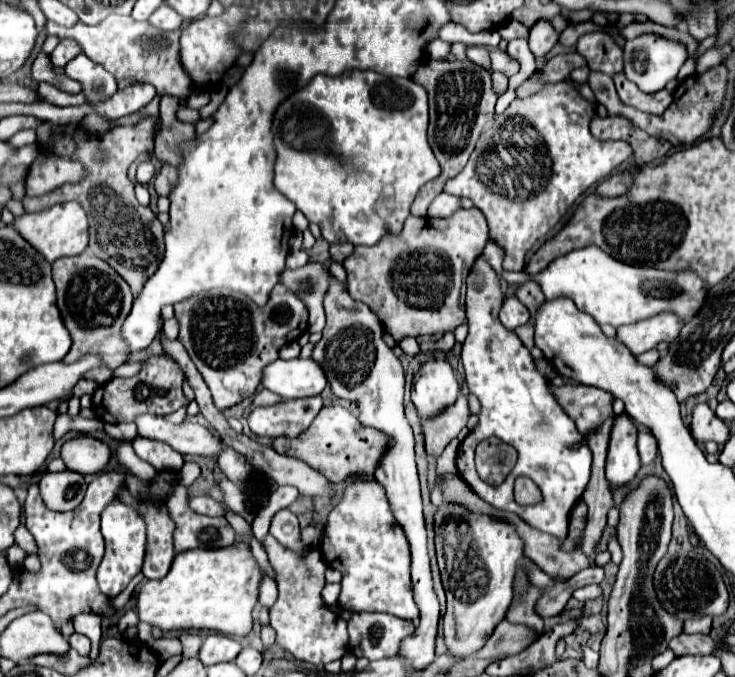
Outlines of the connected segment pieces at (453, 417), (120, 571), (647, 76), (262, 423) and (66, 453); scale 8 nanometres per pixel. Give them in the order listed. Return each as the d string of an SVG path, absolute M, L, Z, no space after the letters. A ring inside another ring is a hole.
M461 393L453 405L445 407L433 419L425 419L421 423L421 429L425 437L427 455L439 457L447 447L447 443L459 435L463 425L467 425L467 419L469 419L469 407L465 393Z
M113 499L101 513L101 533L105 537L105 557L97 571L97 583L105 595L115 597L141 571L145 559L145 545L147 545L145 519L135 507L127 507L119 499Z
M639 35L635 39L629 39L623 45L623 53L625 53L627 79L637 83L637 87L645 93L655 93L655 91L665 89L665 85L677 77L679 69L687 61L687 51L681 43L663 39L659 35Z
M321 395L281 401L271 407L255 407L255 411L251 411L251 415L247 417L247 423L249 429L259 437L269 437L269 439L277 435L297 437L301 431L305 431L311 425L321 407L323 407Z
M89 435L73 437L65 441L61 447L61 459L65 461L65 467L81 475L103 471L109 457L111 457L109 445Z

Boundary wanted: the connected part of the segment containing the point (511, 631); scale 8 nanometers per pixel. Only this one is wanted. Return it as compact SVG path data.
M503 619L495 627L493 635L487 639L485 647L477 651L477 657L481 657L481 659L489 659L489 657L503 659L503 657L521 653L535 639L537 639L537 633L531 627L519 625L519 623L511 623L511 621Z

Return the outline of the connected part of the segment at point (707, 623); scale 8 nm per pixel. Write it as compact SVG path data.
M711 617L687 619L683 623L683 633L709 633L709 631L711 631Z

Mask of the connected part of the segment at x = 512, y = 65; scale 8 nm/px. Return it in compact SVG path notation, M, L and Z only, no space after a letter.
M498 47L489 49L489 59L492 71L505 71L508 78L512 76L512 70L520 70L520 64L517 64L519 62L499 51Z

